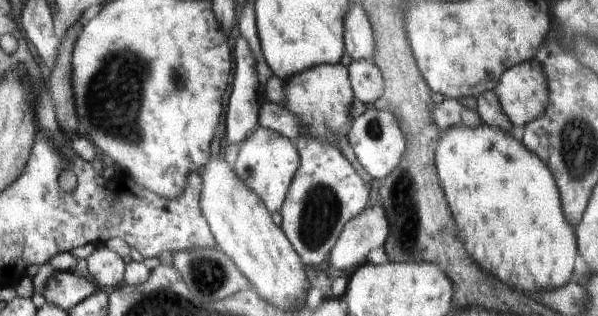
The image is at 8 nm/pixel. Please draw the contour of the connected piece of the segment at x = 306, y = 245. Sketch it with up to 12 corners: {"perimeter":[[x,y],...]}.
{"perimeter":[[306,131],[280,215],[303,262],[322,265],[370,188]]}

